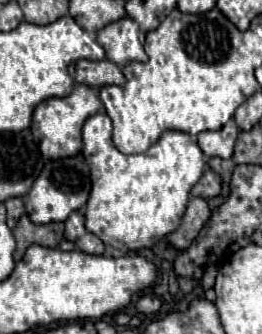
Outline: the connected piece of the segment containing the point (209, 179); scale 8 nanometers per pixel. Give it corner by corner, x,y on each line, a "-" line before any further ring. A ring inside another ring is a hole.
206,169
204,175
200,177
200,181
194,185
194,189
190,191
194,197
202,197
202,199
212,199
220,193
220,177
212,171
212,169

